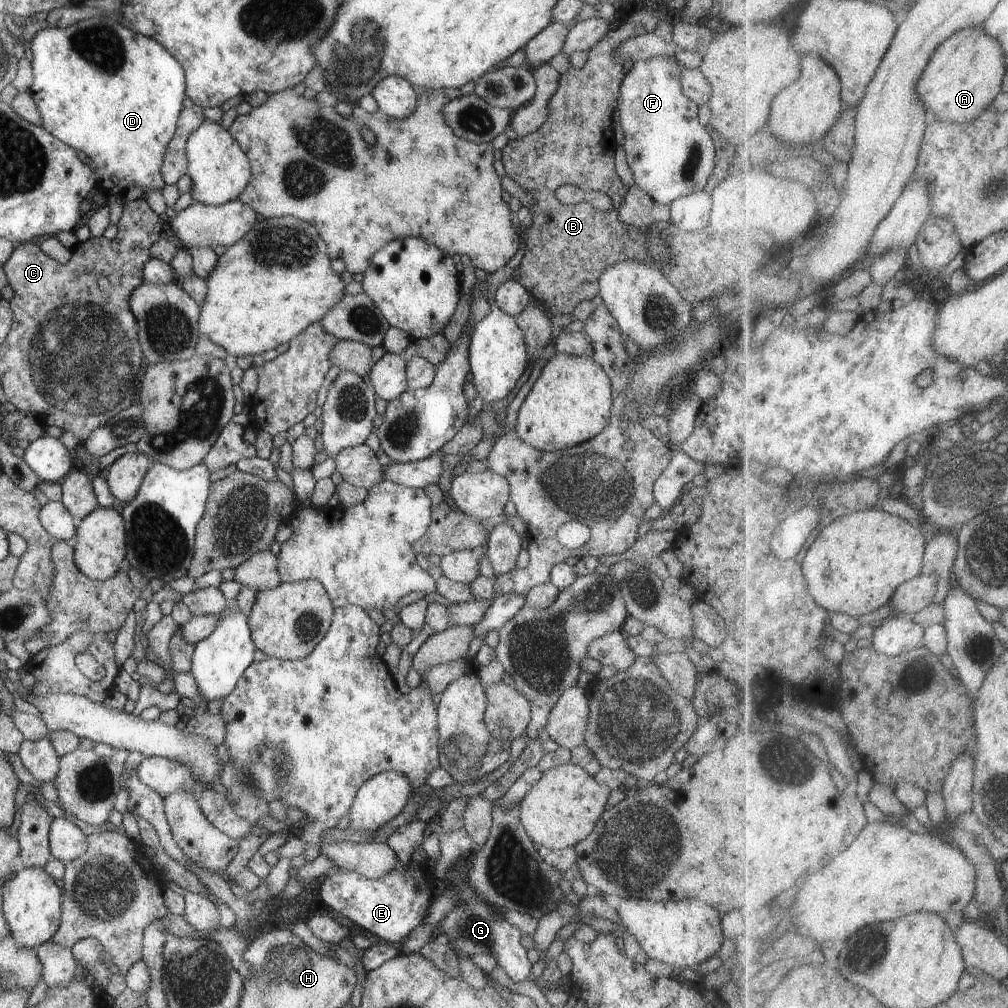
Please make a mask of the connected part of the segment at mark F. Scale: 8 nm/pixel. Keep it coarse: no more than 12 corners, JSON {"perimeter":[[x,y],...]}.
{"perimeter":[[674,57],[635,62],[617,100],[635,185],[701,191],[714,132]]}

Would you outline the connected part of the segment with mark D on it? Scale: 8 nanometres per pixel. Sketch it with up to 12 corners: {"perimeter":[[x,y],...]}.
{"perimeter":[[99,16],[31,36],[41,126],[111,201],[165,185],[185,74]]}

